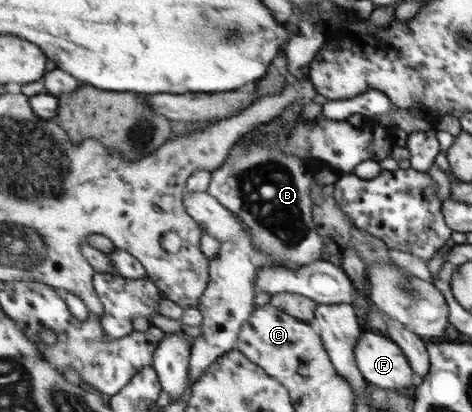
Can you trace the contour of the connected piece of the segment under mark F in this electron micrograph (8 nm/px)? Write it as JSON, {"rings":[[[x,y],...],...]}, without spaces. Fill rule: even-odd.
{"rings":[[[362,330],[355,349],[357,366],[371,386],[403,390],[417,386],[421,378],[413,372],[408,357],[392,337]]]}

